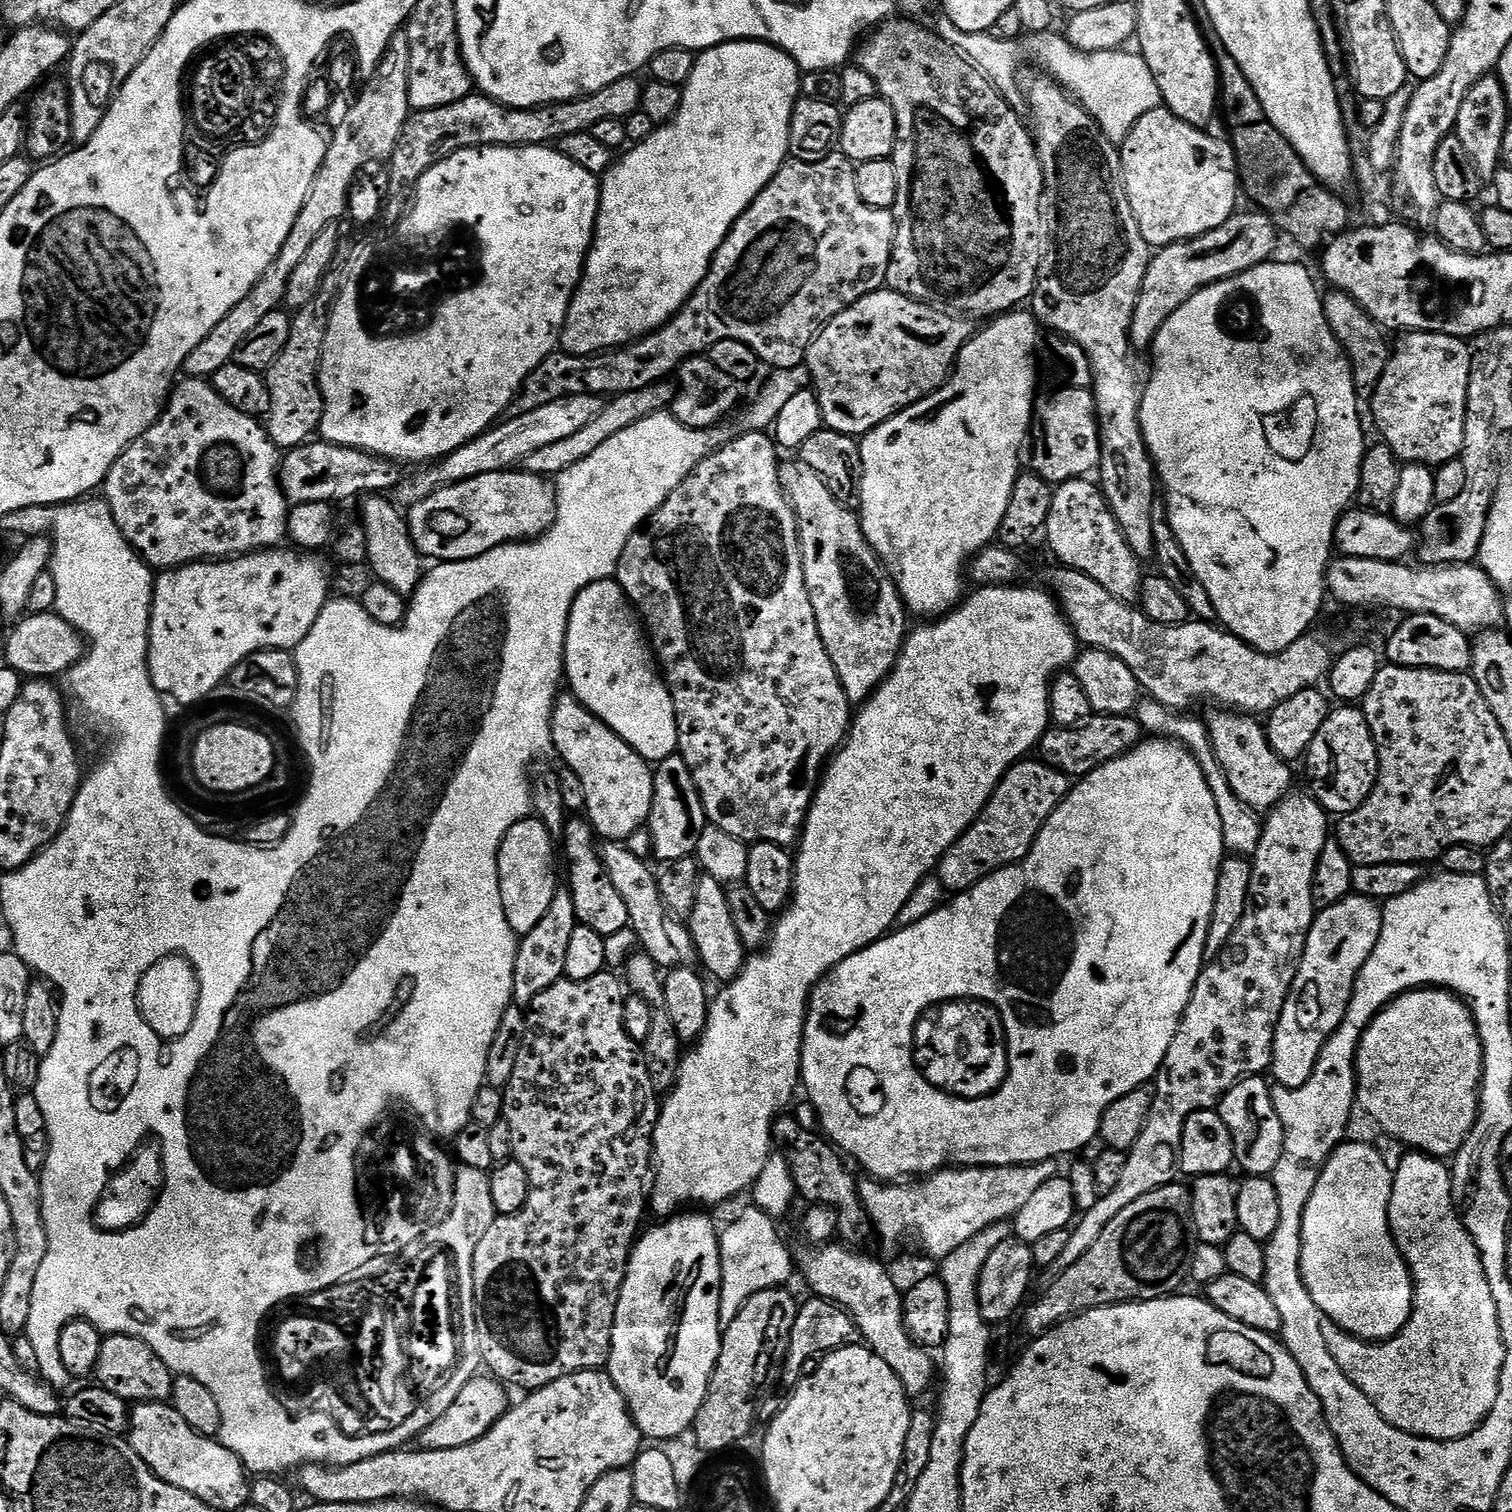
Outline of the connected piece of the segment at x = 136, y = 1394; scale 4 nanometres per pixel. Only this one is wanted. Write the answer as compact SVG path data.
M108 1334L104 1336L102 1342L102 1354L98 1354L98 1362L94 1373L94 1380L99 1387L110 1390L110 1394L118 1394L125 1402L137 1404L162 1404L171 1401L172 1398L172 1381L174 1374L136 1336L118 1336Z

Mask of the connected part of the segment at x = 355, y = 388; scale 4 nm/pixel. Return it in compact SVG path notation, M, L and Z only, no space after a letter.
M552 146L463 148L426 170L424 184L418 185L420 201L410 222L422 226L424 231L424 264L416 268L416 264L412 264L412 252L408 252L408 248L400 248L400 252L396 252L396 248L387 248L384 244L388 260L377 262L376 268L372 268L372 276L368 276L368 284L364 284L364 308L353 302L347 291L335 293L328 317L328 333L324 336L324 352L320 355L318 377L322 401L319 439L343 448L373 452L376 456L384 456L387 460L403 462L405 465L416 464L412 466L435 462L441 456L448 456L463 444L469 444L473 438L487 432L501 419L500 411L517 399L520 387L534 370L534 366L538 366L538 362L557 351L572 293L580 282L584 259L592 246L592 236L596 232L596 215L600 209L598 177Z

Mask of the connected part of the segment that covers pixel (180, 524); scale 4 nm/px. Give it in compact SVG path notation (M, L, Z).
M184 378L173 387L163 412L156 421L138 437L127 450L110 466L102 485L102 499L110 506L110 514L118 526L118 530L126 538L126 542L141 560L153 570L181 568L184 564L211 562L221 558L235 558L257 550L274 548L285 543L288 534L288 514L290 505L280 489L278 469L282 459L276 443L268 436L268 429L259 424L256 416L242 414L242 410L234 410L219 394L213 390L211 383L204 378Z

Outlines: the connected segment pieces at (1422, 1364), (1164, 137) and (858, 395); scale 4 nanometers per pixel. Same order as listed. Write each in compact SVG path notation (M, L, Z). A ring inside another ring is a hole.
M1415 1150L1407 1153L1400 1160L1400 1165L1395 1165L1392 1178L1392 1202L1395 1211L1400 1211L1400 1216L1404 1219L1404 1224L1408 1227L1408 1236L1416 1243L1416 1249L1410 1252L1410 1271L1414 1291L1412 1294L1412 1313L1406 1322L1406 1326L1397 1336L1383 1342L1369 1342L1353 1336L1344 1328L1339 1328L1333 1320L1327 1318L1322 1322L1322 1335L1326 1338L1326 1346L1330 1346L1330 1354L1334 1354L1334 1362L1342 1366L1342 1370L1352 1381L1378 1406L1378 1414L1390 1422L1398 1430L1402 1430L1411 1436L1421 1436L1427 1440L1460 1440L1463 1436L1469 1436L1477 1426L1482 1423L1494 1410L1494 1402L1498 1402L1498 1390L1500 1389L1500 1379L1502 1378L1502 1366L1504 1365L1505 1350L1502 1342L1502 1330L1498 1326L1498 1306L1494 1306L1494 1294L1490 1294L1490 1282L1486 1282L1486 1270L1482 1266L1480 1251L1476 1245L1475 1238L1466 1227L1465 1221L1456 1213L1456 1192L1452 1189L1452 1172L1447 1168L1443 1159L1430 1156L1426 1152Z
M1161 106L1150 110L1150 114L1142 114L1142 118L1138 118L1134 130L1130 130L1130 134L1124 139L1124 143L1119 145L1122 174L1124 175L1124 185L1126 186L1126 198L1130 202L1130 210L1134 210L1134 222L1138 222L1138 230L1142 230L1142 238L1153 249L1159 250L1165 248L1168 244L1177 244L1182 240L1189 240L1195 236L1206 234L1210 230L1222 226L1222 222L1229 220L1232 213L1237 211L1236 195L1241 195L1242 187L1236 171L1235 150L1227 139L1219 140L1218 137L1211 136L1210 132L1187 124L1182 118L1176 117L1170 109Z
M891 290L872 292L851 304L845 312L824 325L808 347L806 372L822 410L824 428L862 438L882 421L896 416L903 408L917 404L923 396L942 387L956 363L956 357L974 335L971 322L967 315L953 314L943 307Z

